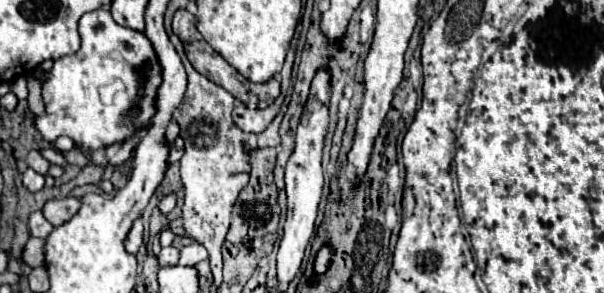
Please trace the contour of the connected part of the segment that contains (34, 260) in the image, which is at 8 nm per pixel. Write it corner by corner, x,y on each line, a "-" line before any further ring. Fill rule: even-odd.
30,238
24,252
22,252
22,260
30,266
30,268
36,268
36,266
44,266
44,240
40,238

